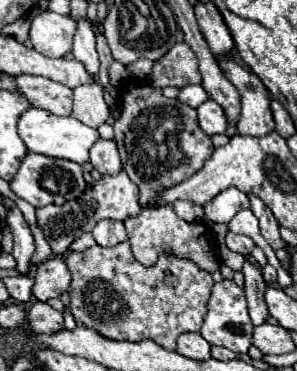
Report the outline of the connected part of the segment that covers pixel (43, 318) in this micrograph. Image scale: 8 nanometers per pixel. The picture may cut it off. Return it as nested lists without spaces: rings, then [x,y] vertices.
[[[34,301],[34,305],[28,311],[28,321],[34,333],[56,333],[64,329],[62,313],[42,301]]]

